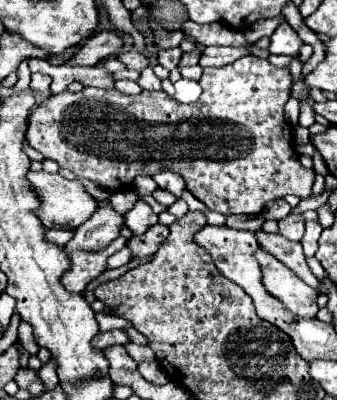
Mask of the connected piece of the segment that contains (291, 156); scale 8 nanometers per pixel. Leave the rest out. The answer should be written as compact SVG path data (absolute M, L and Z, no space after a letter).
M246 55L224 67L206 67L200 79L202 95L190 105L178 103L164 91L142 91L132 97L116 89L96 87L84 87L78 93L62 91L34 107L26 137L46 159L54 159L78 179L90 179L104 189L120 191L140 175L154 177L156 173L172 171L184 177L188 191L210 211L224 215L258 215L274 199L286 195L302 199L312 193L314 171L300 165L292 149L292 129L284 117L290 79L290 71L272 67L268 59Z

